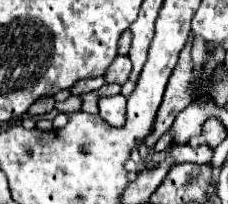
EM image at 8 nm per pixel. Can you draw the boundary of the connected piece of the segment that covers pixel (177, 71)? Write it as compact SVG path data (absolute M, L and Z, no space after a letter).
M188 40L188 44L184 46L184 50L180 52L180 60L168 80L168 86L166 86L166 92L164 92L164 98L162 98L162 104L156 112L156 120L152 124L152 130L150 134L142 140L144 146L152 148L156 144L156 140L170 130L176 114L180 110L184 110L194 98L198 92L194 92L194 88L190 86L196 86L196 76L194 76L194 62L192 62L192 40Z

